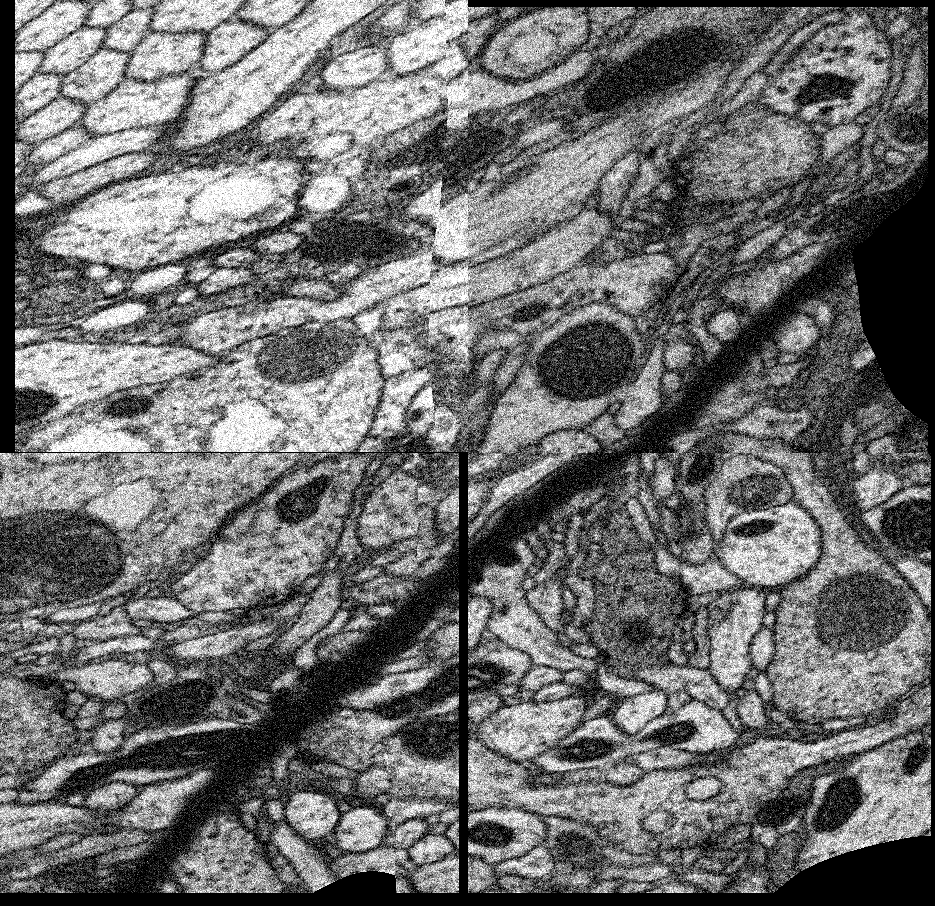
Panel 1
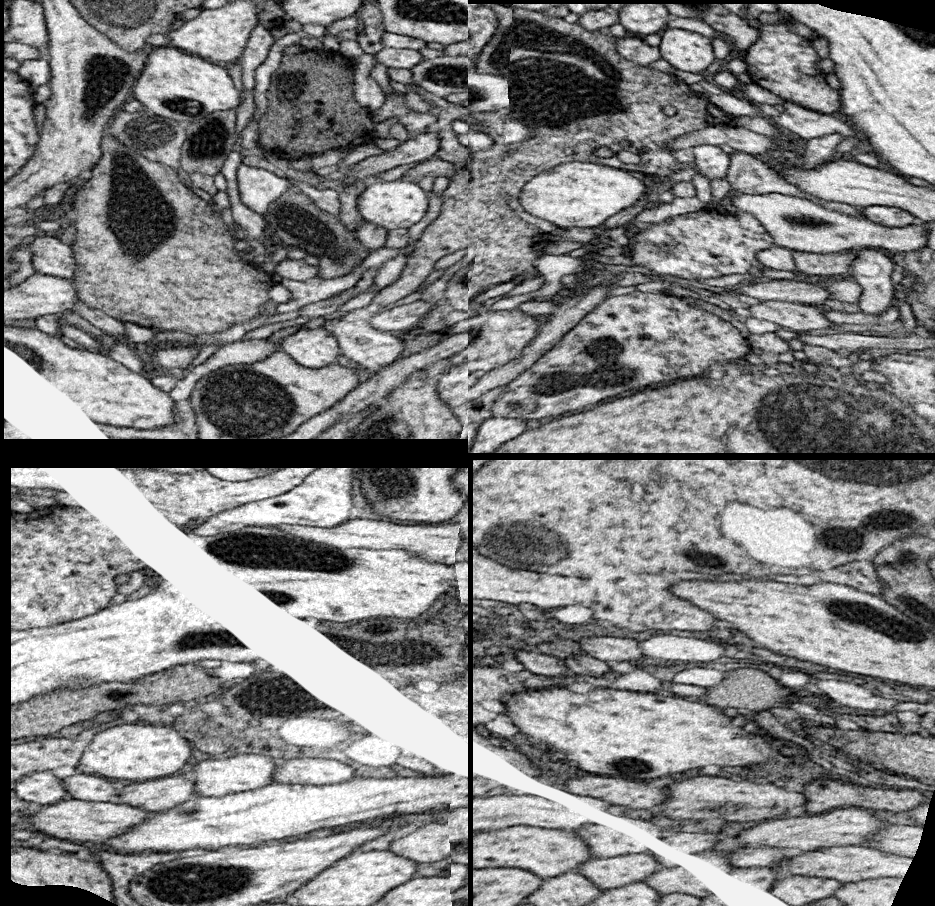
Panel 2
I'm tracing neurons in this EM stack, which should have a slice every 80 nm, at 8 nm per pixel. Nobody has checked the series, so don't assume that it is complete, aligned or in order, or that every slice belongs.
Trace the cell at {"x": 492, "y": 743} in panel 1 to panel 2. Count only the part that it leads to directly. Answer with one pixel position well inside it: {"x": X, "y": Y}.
{"x": 446, "y": 9}

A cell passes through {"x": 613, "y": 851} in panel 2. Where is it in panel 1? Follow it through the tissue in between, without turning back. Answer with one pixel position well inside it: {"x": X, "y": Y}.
{"x": 42, "y": 153}

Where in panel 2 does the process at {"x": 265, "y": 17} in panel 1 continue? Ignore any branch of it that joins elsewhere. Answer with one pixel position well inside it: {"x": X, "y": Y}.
{"x": 357, "y": 880}

